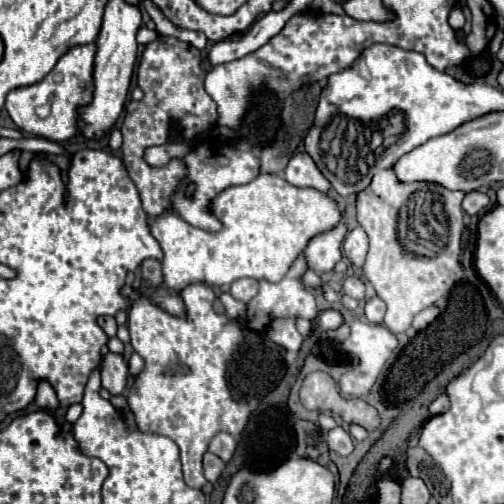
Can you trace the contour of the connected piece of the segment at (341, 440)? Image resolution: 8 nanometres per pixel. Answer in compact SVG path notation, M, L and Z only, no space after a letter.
M334 427L326 433L326 441L328 447L340 455L350 455L352 453L352 437L348 435L348 431L344 427Z

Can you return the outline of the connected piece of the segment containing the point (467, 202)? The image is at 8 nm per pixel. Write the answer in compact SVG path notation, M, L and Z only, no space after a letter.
M474 191L474 193L468 193L462 201L462 207L468 215L480 215L484 213L484 209L488 207L488 195L482 193L482 191Z

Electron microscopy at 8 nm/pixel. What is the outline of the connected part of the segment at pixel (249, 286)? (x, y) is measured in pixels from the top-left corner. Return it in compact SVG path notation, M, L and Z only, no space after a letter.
M238 279L232 283L230 295L242 303L248 303L258 293L258 281L256 279Z

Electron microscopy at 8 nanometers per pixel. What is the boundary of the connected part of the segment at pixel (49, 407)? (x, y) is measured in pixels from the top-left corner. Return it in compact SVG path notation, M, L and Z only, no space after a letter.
M38 381L38 387L36 387L36 399L34 403L44 409L44 411L54 411L58 407L58 399L56 399L56 391L52 389L52 385L48 381Z

